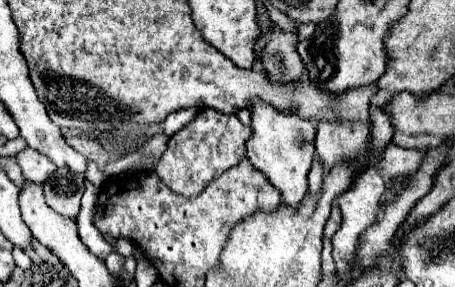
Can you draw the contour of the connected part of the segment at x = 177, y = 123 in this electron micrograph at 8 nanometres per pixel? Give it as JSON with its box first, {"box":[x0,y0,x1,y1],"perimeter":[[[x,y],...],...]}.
{"box":[164,108,200,136],"perimeter":[[[182,108],[182,110],[176,110],[176,112],[168,114],[166,120],[164,120],[164,134],[172,136],[178,130],[182,130],[186,124],[190,124],[196,118],[198,110],[200,108]]]}

